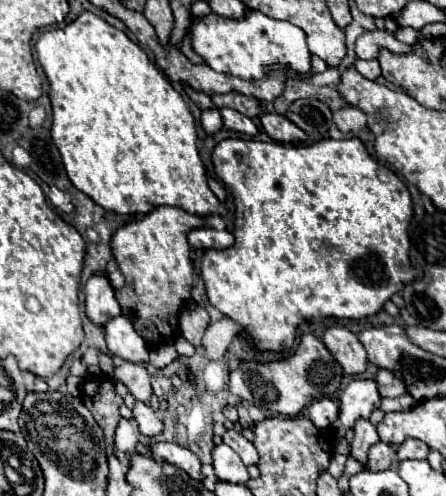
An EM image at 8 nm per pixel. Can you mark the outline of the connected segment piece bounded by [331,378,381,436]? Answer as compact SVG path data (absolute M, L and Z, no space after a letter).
M353 380L347 384L347 388L341 394L341 412L339 418L331 424L331 428L345 436L349 428L353 428L357 418L369 418L373 410L377 410L381 404L381 394L377 390L375 380Z

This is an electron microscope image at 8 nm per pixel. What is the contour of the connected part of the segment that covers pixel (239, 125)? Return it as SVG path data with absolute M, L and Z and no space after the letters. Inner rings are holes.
M221 108L221 116L223 116L223 124L225 124L227 130L243 132L243 134L249 134L249 136L257 134L257 126L245 114L241 114L233 108Z

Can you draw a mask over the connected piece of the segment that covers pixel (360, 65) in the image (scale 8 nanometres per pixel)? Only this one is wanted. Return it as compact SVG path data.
M375 58L373 60L357 60L355 68L359 74L363 74L369 80L377 80L381 76L381 68L379 68L379 62Z

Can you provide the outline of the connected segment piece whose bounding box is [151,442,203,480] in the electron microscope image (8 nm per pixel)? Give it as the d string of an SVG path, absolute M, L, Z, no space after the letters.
M157 442L151 446L151 452L163 460L169 460L171 464L185 468L185 472L189 472L189 476L193 476L195 480L203 480L201 474L201 460L187 448L177 446L177 444L169 444L169 442Z

